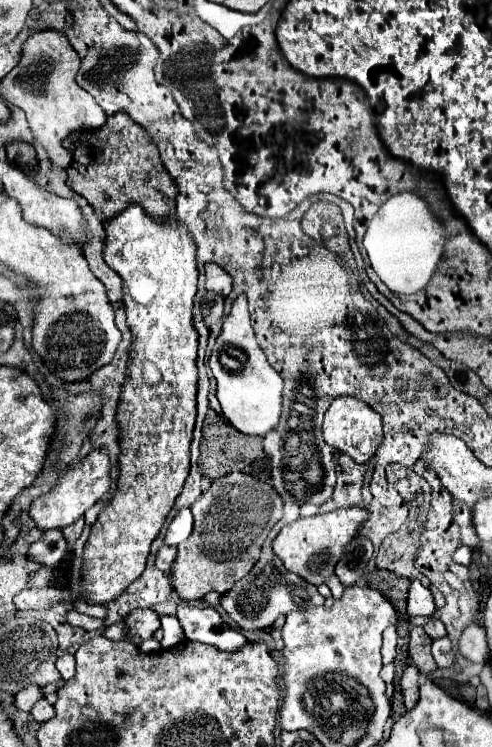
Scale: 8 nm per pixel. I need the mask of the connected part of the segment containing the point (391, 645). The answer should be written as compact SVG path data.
M388 626L384 632L384 644L382 644L382 662L390 664L396 658L396 628Z

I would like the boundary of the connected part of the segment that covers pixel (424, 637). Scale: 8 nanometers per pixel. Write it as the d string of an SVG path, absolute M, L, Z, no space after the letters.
M412 626L408 654L410 654L410 664L414 664L420 674L430 674L438 668L430 652L430 646L432 646L432 638L424 632L424 628Z

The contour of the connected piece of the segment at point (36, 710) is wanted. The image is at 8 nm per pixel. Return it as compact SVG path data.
M40 698L40 700L32 706L30 714L32 714L32 718L34 718L36 722L46 722L46 720L50 720L50 718L54 716L54 706L48 704L46 698Z

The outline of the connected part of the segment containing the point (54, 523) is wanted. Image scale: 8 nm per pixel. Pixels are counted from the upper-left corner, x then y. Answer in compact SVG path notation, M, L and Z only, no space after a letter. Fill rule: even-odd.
M96 448L86 458L82 458L48 494L44 494L32 502L30 516L40 526L40 530L64 528L64 526L76 522L78 518L82 518L90 506L94 506L98 500L102 500L108 494L110 484L112 484L112 480L110 480L108 450L104 452L102 448Z

